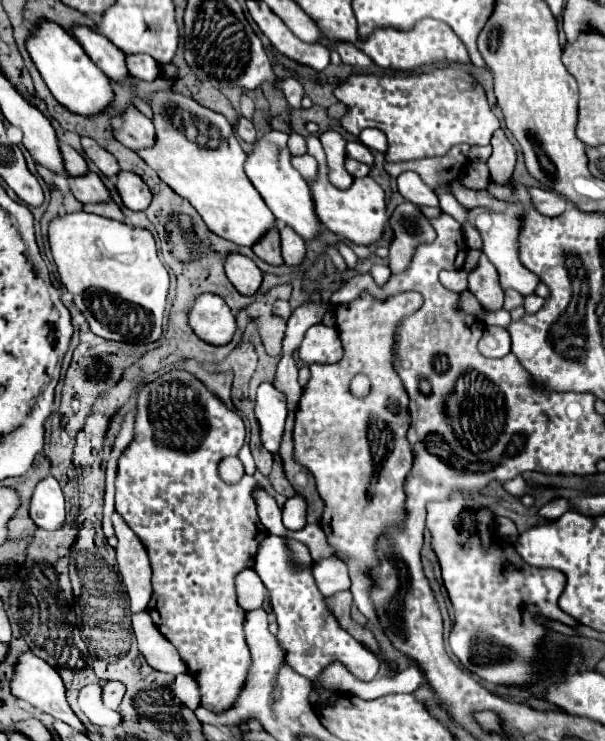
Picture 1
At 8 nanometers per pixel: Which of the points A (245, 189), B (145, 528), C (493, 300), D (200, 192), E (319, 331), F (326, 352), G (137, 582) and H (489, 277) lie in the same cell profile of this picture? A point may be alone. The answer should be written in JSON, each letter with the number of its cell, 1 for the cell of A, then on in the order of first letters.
{"A":1,"B":2,"C":3,"D":1,"E":4,"F":4,"G":5,"H":3}

